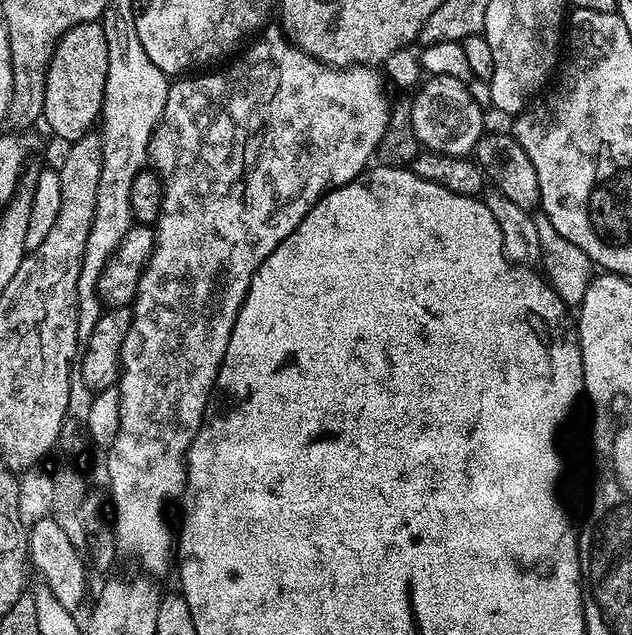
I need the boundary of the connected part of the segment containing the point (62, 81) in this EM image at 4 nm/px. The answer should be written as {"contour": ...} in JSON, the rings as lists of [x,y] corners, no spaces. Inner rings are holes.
{"contour":[[[102,22],[73,25],[59,39],[45,77],[45,101],[43,102],[42,122],[52,136],[77,140],[88,134],[96,126],[103,110],[105,81],[109,73],[109,45],[105,41]]]}

